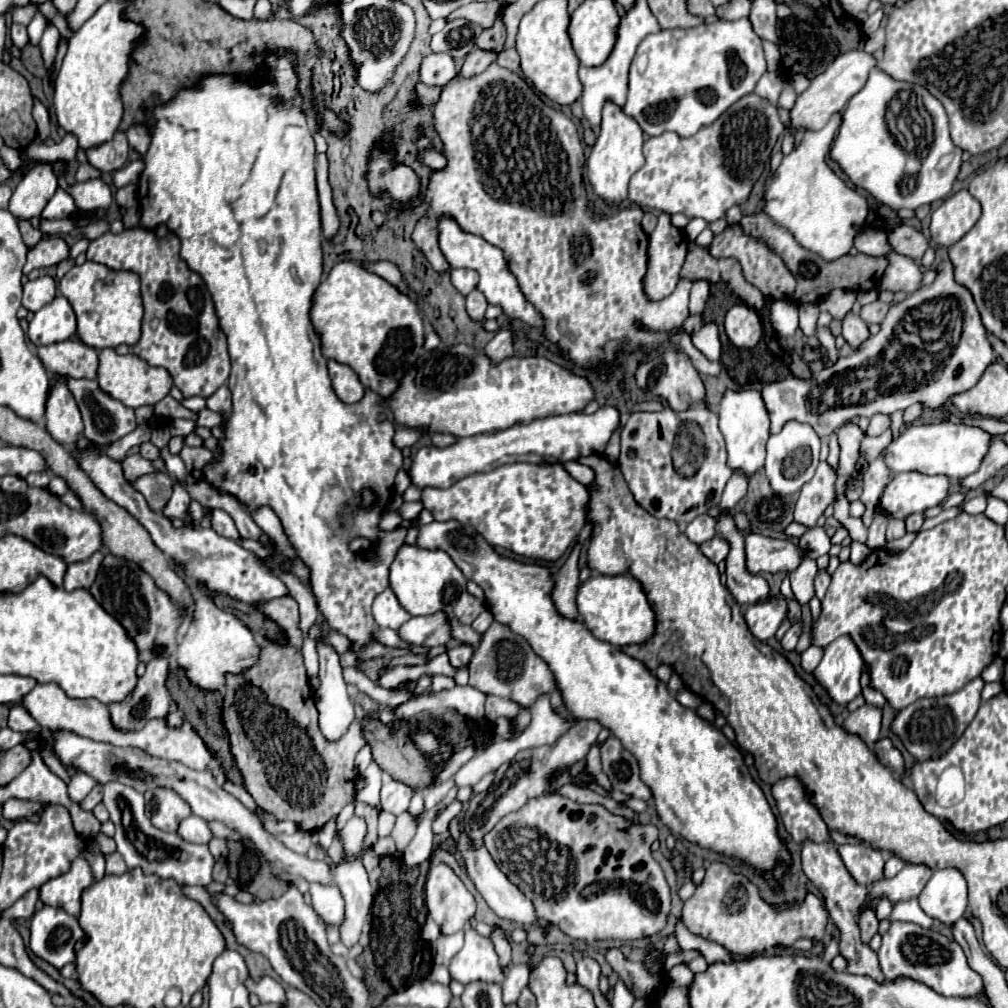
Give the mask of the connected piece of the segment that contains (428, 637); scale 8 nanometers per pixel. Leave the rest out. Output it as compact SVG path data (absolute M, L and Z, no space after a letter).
M427 615L427 617L411 617L397 631L401 641L409 645L435 647L445 645L451 639L449 627L445 627L445 615Z

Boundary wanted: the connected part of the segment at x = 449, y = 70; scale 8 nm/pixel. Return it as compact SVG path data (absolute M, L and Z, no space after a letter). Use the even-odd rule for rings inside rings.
M429 53L427 57L423 57L419 67L419 77L425 85L447 85L455 75L455 63L445 53Z

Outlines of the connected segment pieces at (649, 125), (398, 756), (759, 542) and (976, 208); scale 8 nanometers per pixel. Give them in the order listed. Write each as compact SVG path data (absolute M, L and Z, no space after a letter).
M749 19L739 21L713 21L691 29L665 29L655 35L647 35L631 61L631 81L625 113L633 117L643 133L661 135L663 131L675 131L681 137L697 133L701 127L713 123L723 111L727 111L743 95L749 95L759 77L767 71L761 39L755 35Z
M369 713L363 721L363 737L367 741L367 745L371 745L371 751L373 751L373 761L383 769L387 771L393 779L405 783L405 785L411 785L411 787L419 787L419 789L425 789L433 775L429 775L429 771L425 771L425 767L421 767L421 755L417 755L417 751L413 751L413 743L409 743L409 739L405 739L405 731L395 729L391 725L383 725L379 721L379 715L377 713Z
M747 533L745 535L745 565L749 573L779 573L779 571L793 571L801 559L805 557L805 551L801 551L791 541L779 541L769 539L759 533Z
M959 191L945 199L931 215L931 239L939 247L955 245L981 217L981 205L969 191Z

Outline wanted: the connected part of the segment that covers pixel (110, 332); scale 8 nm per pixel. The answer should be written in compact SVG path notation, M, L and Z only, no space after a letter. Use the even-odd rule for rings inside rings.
M85 261L83 265L71 267L65 277L59 281L59 293L71 303L75 315L77 315L77 335L83 343L105 349L105 347L117 347L121 343L133 347L141 337L141 317L143 317L143 303L139 293L139 275L133 271L113 271L101 263Z

